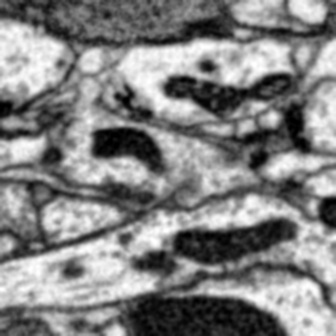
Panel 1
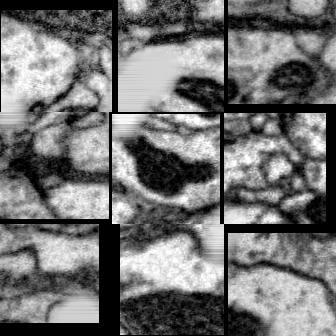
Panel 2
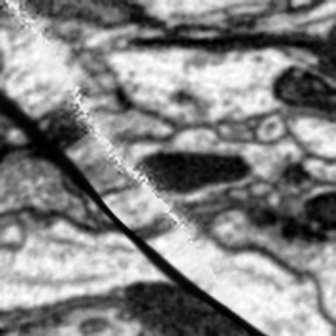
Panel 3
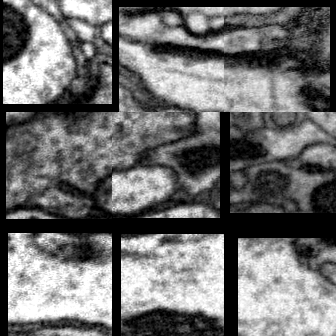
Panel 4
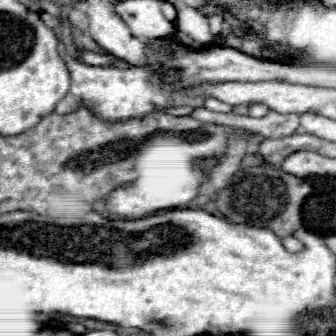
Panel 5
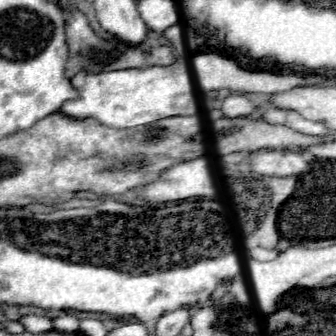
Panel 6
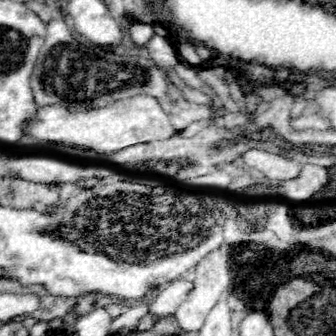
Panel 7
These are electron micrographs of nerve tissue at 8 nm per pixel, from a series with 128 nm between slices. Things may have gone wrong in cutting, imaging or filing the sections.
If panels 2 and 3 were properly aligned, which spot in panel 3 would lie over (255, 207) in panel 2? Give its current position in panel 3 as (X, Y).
(258, 207)

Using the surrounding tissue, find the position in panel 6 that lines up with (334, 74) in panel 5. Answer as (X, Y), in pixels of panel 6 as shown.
(321, 78)

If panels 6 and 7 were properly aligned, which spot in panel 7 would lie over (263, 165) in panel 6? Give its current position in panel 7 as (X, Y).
(277, 176)

